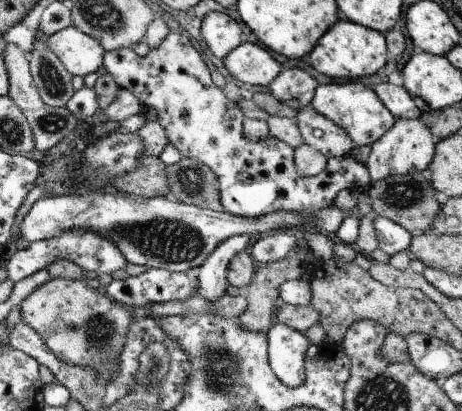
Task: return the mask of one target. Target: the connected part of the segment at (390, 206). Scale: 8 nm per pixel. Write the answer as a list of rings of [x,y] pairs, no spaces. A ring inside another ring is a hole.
[[[426,173],[387,177],[376,183],[371,182],[371,187],[368,189],[374,213],[392,220],[410,233],[431,231],[430,225],[436,219],[441,207],[438,199],[436,199],[436,192]]]

